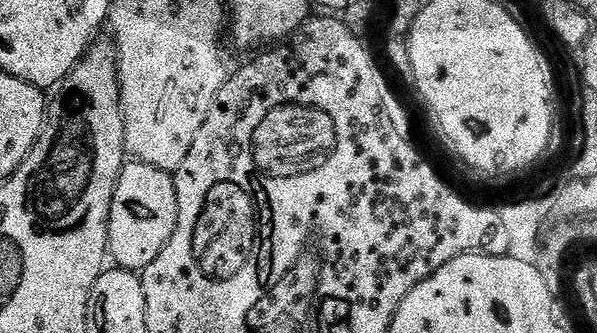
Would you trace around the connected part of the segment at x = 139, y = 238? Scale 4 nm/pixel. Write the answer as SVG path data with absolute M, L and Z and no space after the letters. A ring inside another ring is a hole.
M138 160L125 164L114 191L114 199L108 216L108 252L111 260L121 269L143 271L147 265L154 263L166 247L170 235L174 235L174 227L178 223L178 195L173 174L163 173L149 165L143 165Z

